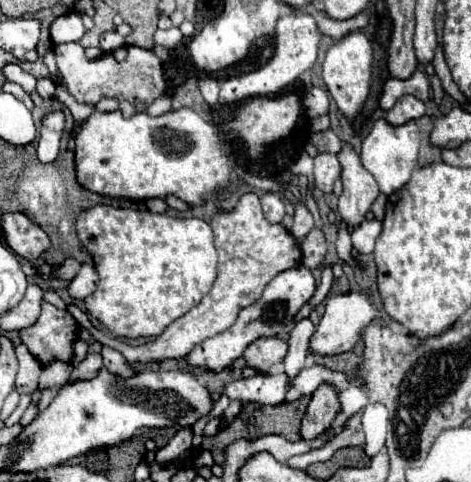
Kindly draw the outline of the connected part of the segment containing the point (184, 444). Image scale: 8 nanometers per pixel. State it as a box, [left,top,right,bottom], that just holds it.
[155,427,193,463]

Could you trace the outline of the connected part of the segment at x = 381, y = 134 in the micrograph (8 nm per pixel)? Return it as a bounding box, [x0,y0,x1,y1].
[361,119,419,195]

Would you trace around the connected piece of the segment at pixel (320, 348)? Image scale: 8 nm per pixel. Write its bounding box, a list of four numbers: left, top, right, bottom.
[311,293,377,355]

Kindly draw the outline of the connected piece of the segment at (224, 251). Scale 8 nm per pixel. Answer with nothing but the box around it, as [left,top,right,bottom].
[67,193,301,365]

